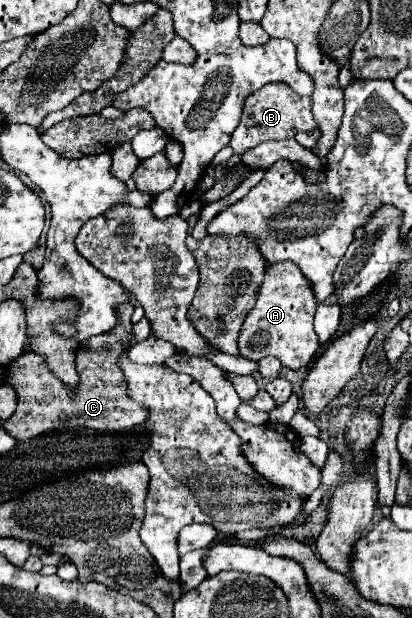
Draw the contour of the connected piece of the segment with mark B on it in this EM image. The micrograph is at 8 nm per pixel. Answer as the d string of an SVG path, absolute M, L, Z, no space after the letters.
M273 82L273 84L267 84L265 88L261 88L261 92L255 92L253 96L249 96L245 100L241 122L239 122L237 130L233 132L229 146L233 148L233 152L237 156L241 156L261 142L289 140L289 138L295 138L297 132L313 130L315 126L317 126L317 122L311 116L311 98L297 96L287 84Z

